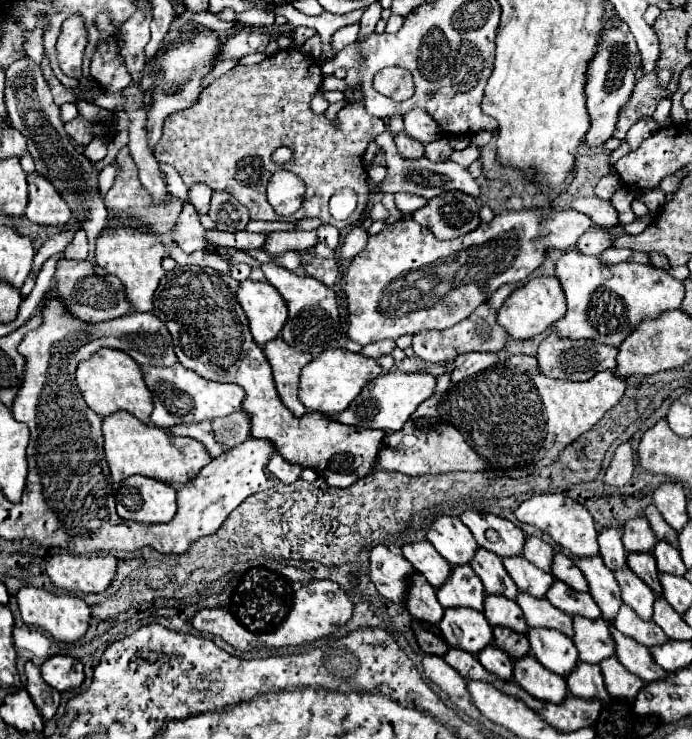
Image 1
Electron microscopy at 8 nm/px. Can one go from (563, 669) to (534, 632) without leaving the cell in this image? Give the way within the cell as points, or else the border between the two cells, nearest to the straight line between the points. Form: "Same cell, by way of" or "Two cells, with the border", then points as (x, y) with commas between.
Same cell, by way of (544, 634)

